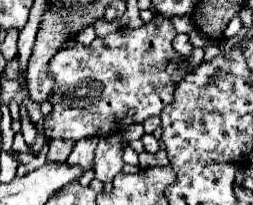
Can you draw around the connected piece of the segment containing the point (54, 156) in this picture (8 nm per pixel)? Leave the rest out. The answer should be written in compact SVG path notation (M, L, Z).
M51 139L48 160L58 160L58 162L64 162L64 160L68 158L68 154L72 152L74 144L76 144L74 140Z

